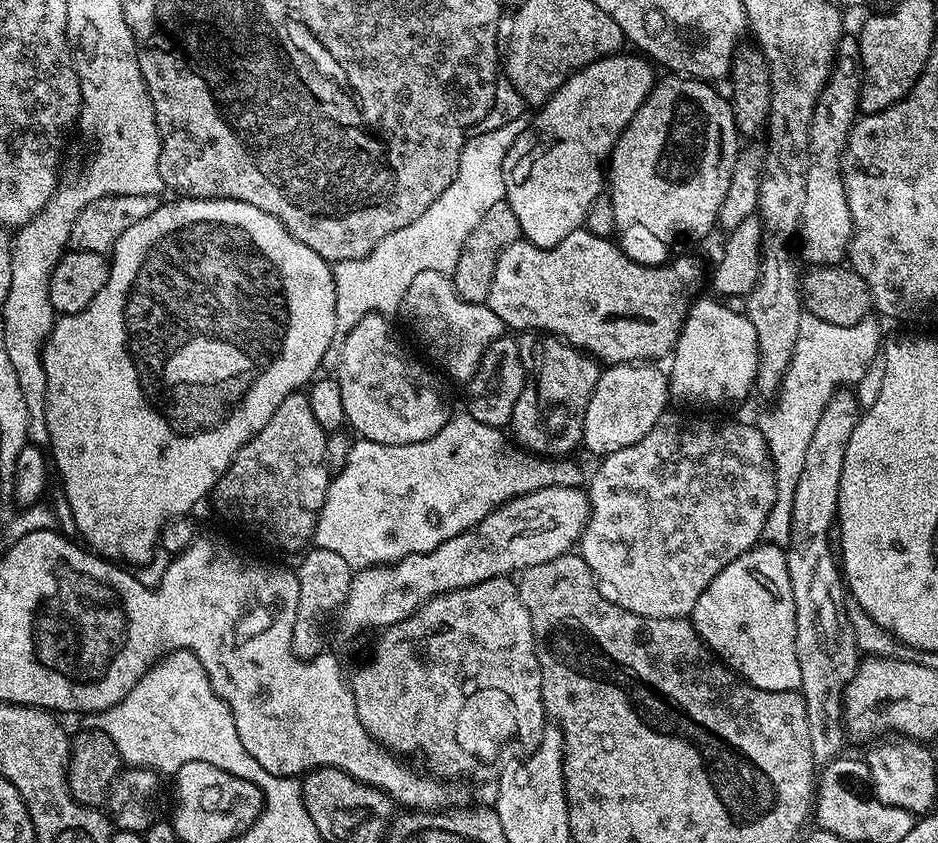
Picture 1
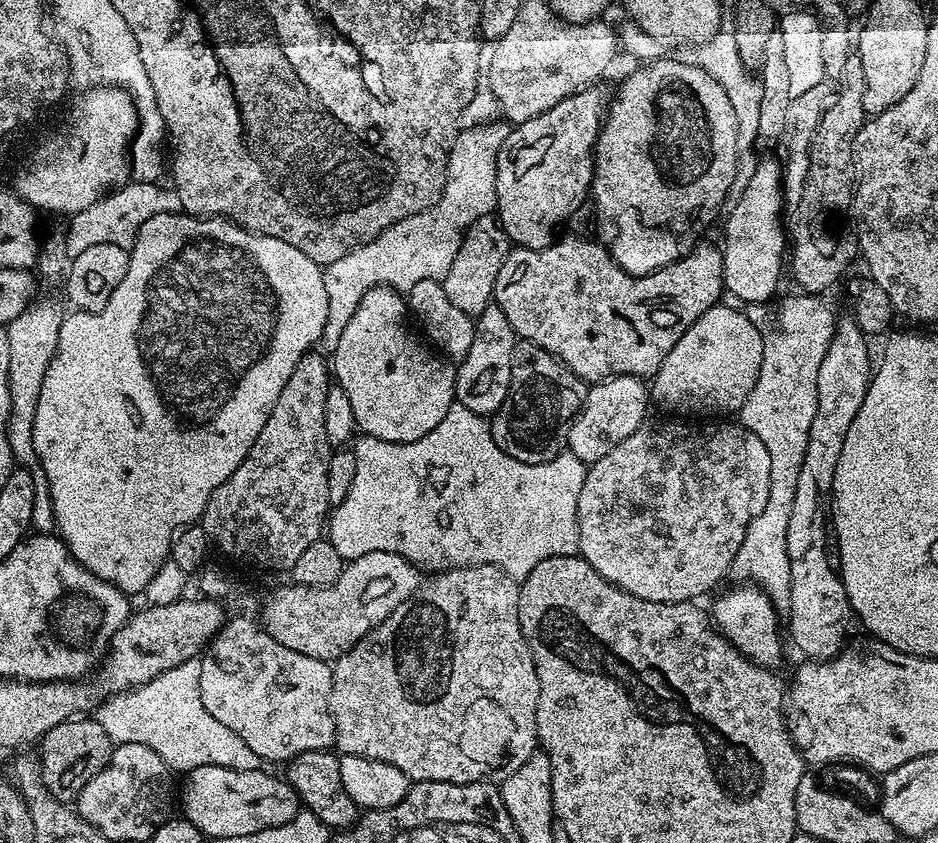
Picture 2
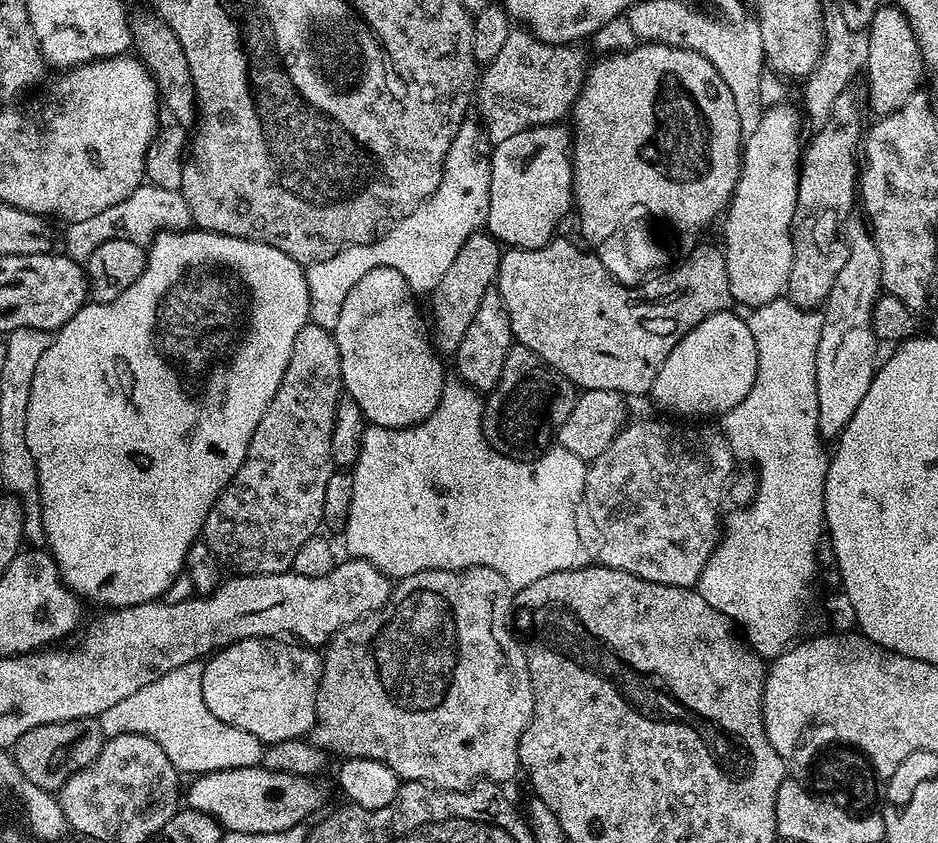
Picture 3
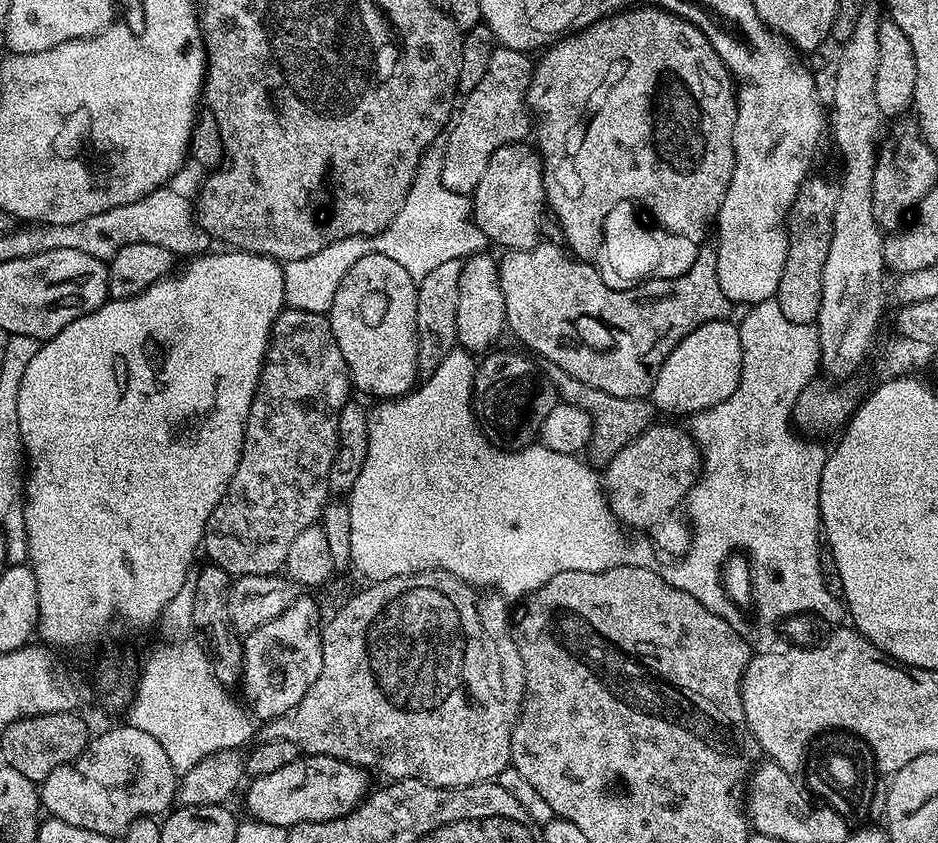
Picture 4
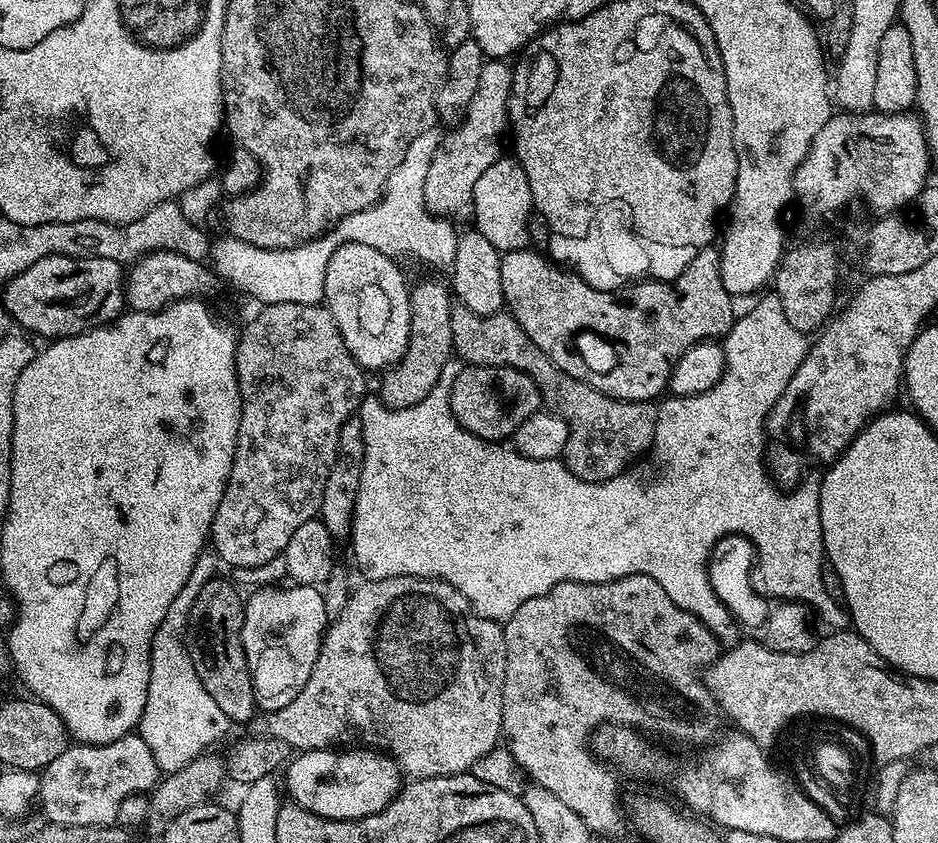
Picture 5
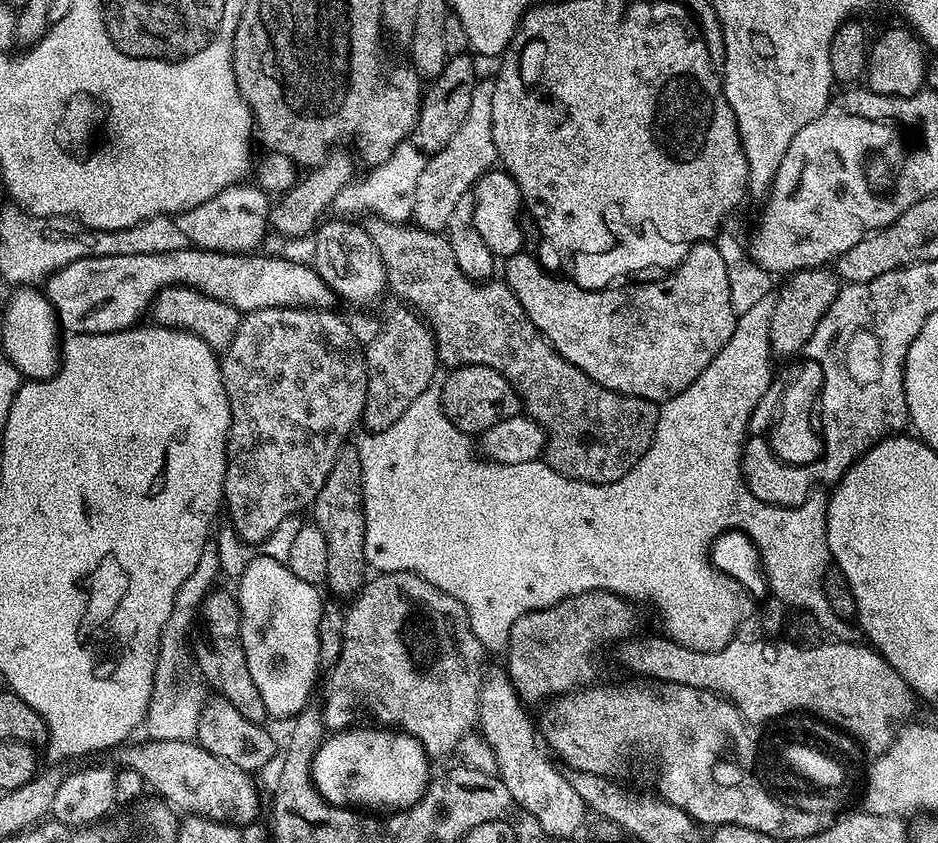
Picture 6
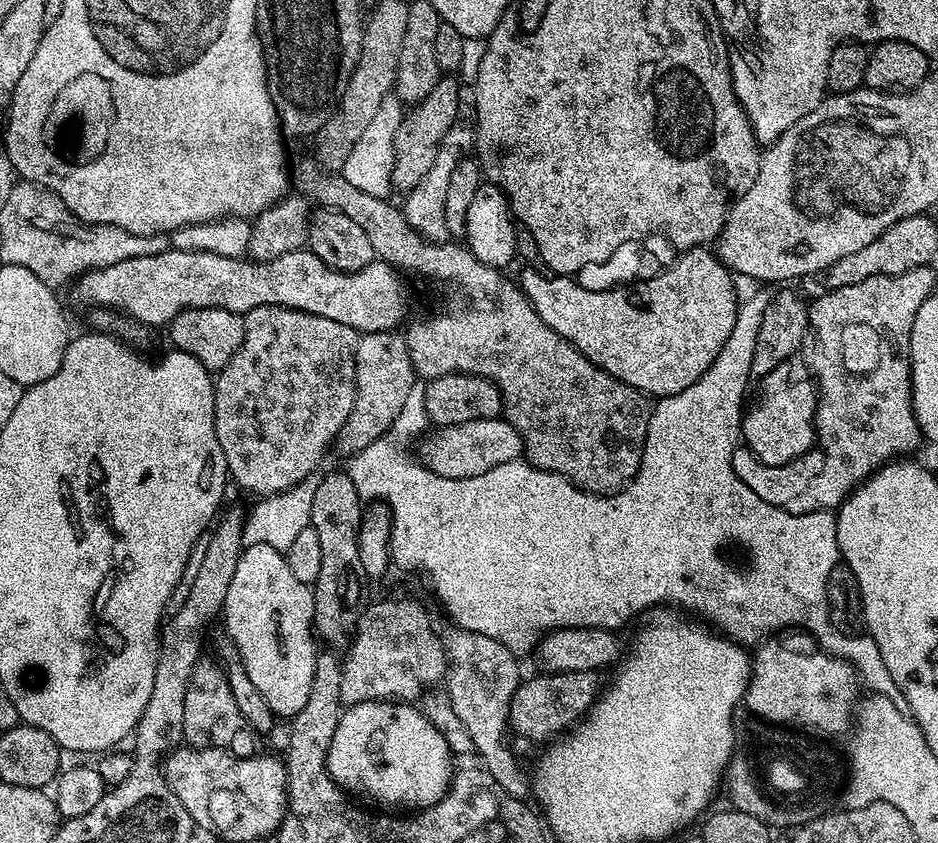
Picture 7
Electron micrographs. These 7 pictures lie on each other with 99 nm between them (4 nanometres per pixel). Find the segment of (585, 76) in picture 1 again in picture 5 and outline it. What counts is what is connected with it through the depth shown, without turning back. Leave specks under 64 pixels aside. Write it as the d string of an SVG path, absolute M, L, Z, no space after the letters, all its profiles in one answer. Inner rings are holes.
M508 154L501 155L494 166L482 173L478 183L474 185L474 194L470 205L471 211L476 211L475 231L490 242L500 253L517 252L520 248L529 247L528 223L534 220L530 182L526 178L526 170Z

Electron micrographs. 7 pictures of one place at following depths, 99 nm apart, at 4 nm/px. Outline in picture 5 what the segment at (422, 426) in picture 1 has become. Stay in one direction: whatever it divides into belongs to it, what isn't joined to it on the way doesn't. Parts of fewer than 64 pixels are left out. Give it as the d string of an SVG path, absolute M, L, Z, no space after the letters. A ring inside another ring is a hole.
M346 241L338 250L334 250L334 258L330 258L330 266L326 266L326 286L323 303L328 313L334 318L350 354L358 361L365 373L379 373L396 364L406 354L406 346L410 338L410 291L409 281L404 281L400 268L393 257L382 254L374 246L366 246L362 242Z

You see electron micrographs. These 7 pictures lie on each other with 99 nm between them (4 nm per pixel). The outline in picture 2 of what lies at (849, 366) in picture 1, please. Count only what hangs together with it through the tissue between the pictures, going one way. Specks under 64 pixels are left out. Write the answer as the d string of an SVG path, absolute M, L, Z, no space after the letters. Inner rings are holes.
M799 294L800 296L788 296L780 304L780 309L776 312L776 321L772 324L772 329L769 332L763 333L764 337L764 357L762 358L762 366L760 367L760 373L758 378L754 382L754 390L750 390L750 394L746 398L746 402L740 407L738 413L739 423L743 424L748 431L758 434L758 438L762 438L762 446L766 446L768 451L768 463L766 465L766 471L768 471L768 501L764 504L764 509L757 511L753 515L752 520L748 523L748 529L746 530L746 538L742 542L742 546L738 546L738 554L734 558L732 567L730 569L731 575L737 576L737 581L751 582L756 585L757 588L763 588L764 593L772 600L777 609L787 609L790 602L790 582L792 581L792 575L790 574L790 558L788 557L788 550L786 548L786 526L790 526L790 506L794 506L794 490L798 486L798 472L802 466L802 460L806 454L806 442L808 441L808 435L810 434L810 422L814 422L814 410L818 406L818 366L822 366L822 358L826 358L826 350L830 346L832 341L832 335L836 329L838 320L837 317L832 317L832 312L823 304L821 297L816 294Z

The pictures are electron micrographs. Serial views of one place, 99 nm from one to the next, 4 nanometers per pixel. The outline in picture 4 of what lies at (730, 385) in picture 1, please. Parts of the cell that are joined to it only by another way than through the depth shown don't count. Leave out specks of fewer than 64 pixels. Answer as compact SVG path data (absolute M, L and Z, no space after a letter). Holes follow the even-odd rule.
M727 319L706 322L698 326L666 358L662 370L658 370L658 378L654 382L650 393L650 399L657 409L669 412L672 416L685 416L691 418L702 410L710 410L718 406L718 402L726 402L734 390L738 390L738 382L742 374L742 338L740 337L739 327L735 323L728 324Z

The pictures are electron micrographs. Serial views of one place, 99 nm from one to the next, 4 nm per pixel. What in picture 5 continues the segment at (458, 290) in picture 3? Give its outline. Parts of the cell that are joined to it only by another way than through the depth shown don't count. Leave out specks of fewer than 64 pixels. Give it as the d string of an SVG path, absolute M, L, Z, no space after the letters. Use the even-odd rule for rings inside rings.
M424 280L421 284L411 285L410 298L410 338L406 346L406 354L391 368L379 377L378 395L387 408L405 408L414 406L434 390L438 378L442 374L442 366L453 359L452 347L452 310L453 297L447 283L440 280Z

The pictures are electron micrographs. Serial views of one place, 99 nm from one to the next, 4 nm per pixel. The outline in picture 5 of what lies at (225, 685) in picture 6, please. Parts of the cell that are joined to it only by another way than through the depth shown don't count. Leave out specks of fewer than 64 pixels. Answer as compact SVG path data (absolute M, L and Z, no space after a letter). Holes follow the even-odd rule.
M217 578L206 582L194 598L194 606L188 615L186 643L190 662L198 674L198 682L214 698L218 710L226 714L233 724L247 726L258 714L254 682L250 678L250 666L246 662L246 650L240 637L240 627L244 625L244 600L241 589L231 579Z

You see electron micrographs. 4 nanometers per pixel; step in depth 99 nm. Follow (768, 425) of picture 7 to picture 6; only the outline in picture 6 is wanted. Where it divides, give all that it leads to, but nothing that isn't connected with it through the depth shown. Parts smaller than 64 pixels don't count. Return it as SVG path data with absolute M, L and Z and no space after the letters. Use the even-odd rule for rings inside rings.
M805 359L800 374L787 386L780 402L780 412L768 434L770 446L786 464L794 466L810 465L823 457L823 437L814 422L814 410L823 395L824 375L822 366L816 360Z

